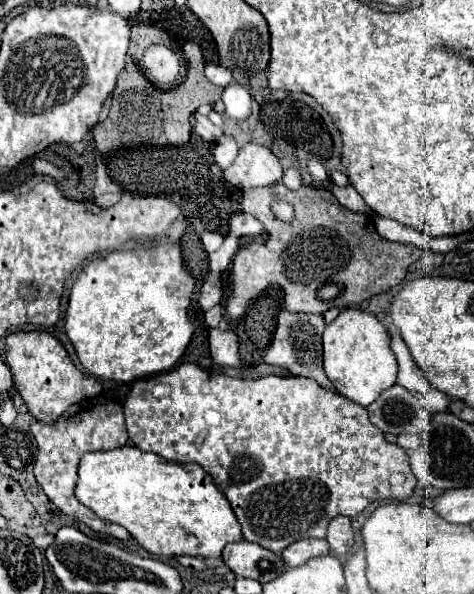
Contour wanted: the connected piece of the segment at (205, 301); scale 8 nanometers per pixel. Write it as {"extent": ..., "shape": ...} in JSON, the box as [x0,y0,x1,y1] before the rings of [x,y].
{"extent":[199,281,223,309],"shape":[[[205,281],[199,293],[199,305],[201,309],[211,309],[221,301],[221,297],[223,297],[223,289],[211,281]]]}

